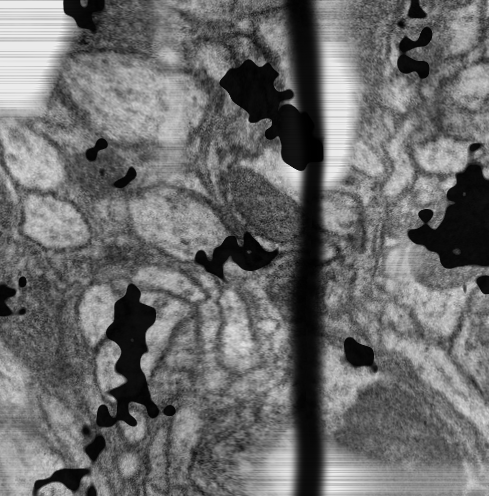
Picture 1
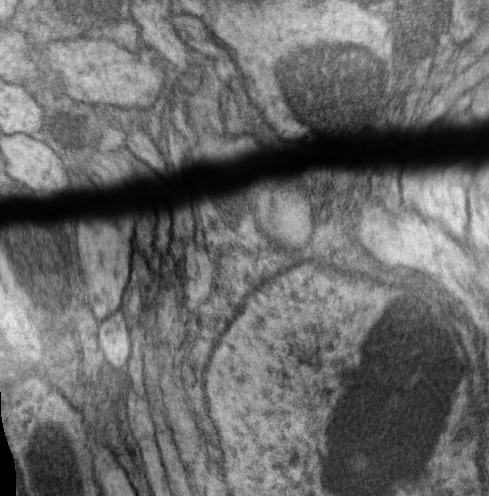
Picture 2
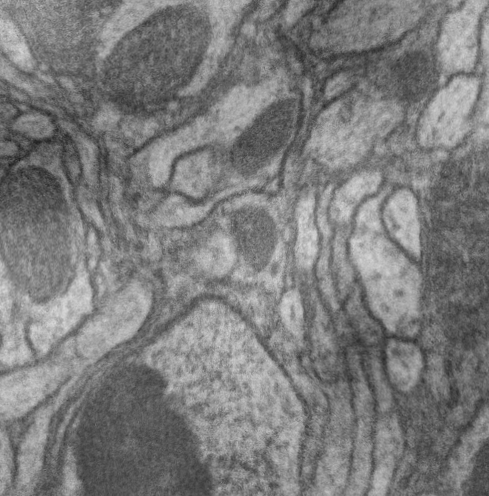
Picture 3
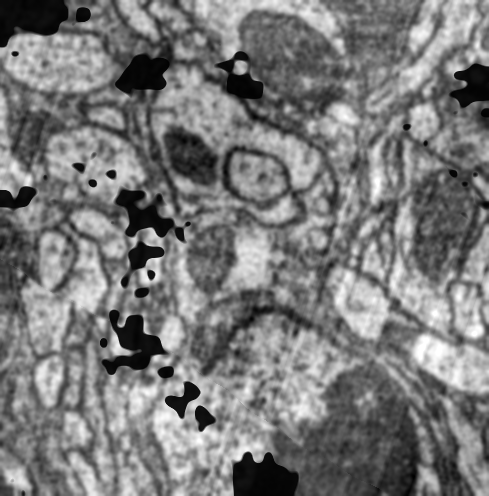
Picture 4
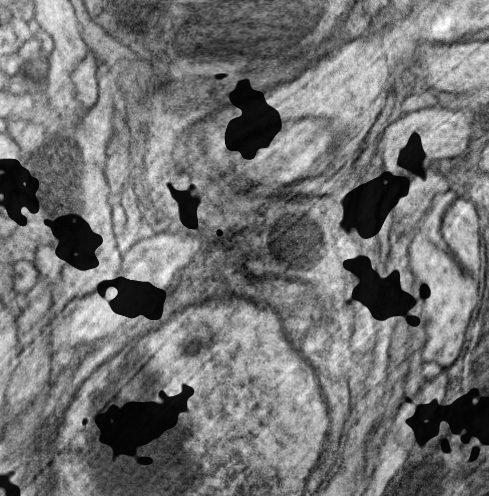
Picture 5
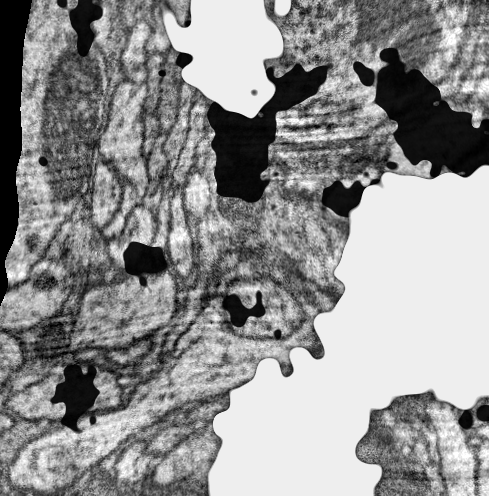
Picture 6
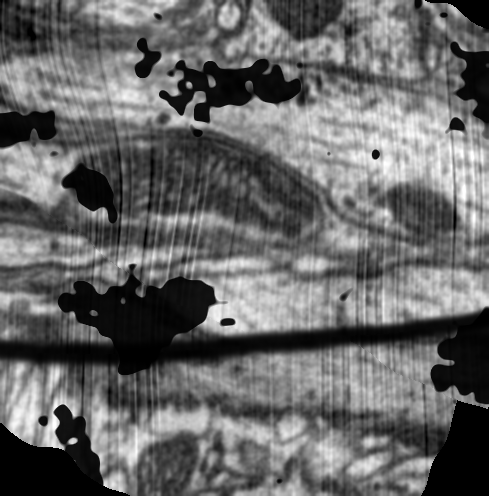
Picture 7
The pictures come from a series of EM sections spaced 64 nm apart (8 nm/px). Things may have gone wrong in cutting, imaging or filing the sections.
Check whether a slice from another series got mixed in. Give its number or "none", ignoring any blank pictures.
7

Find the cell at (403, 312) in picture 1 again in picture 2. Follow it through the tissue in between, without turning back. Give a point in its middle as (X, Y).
(389, 185)

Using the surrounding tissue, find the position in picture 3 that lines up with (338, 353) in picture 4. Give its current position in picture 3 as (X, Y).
(151, 350)

